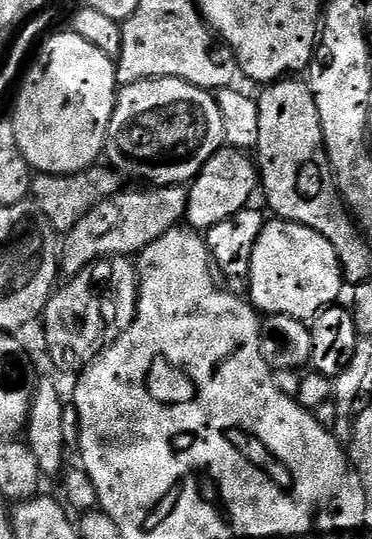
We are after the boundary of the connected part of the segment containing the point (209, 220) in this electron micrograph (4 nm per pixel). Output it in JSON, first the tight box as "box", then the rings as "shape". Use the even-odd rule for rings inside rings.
{"box":[186,147,258,231],"shape":[[[221,147],[202,167],[186,193],[187,224],[197,231],[206,231],[222,219],[230,219],[238,211],[249,208],[252,192],[258,189],[258,169],[253,158],[243,149]]]}

